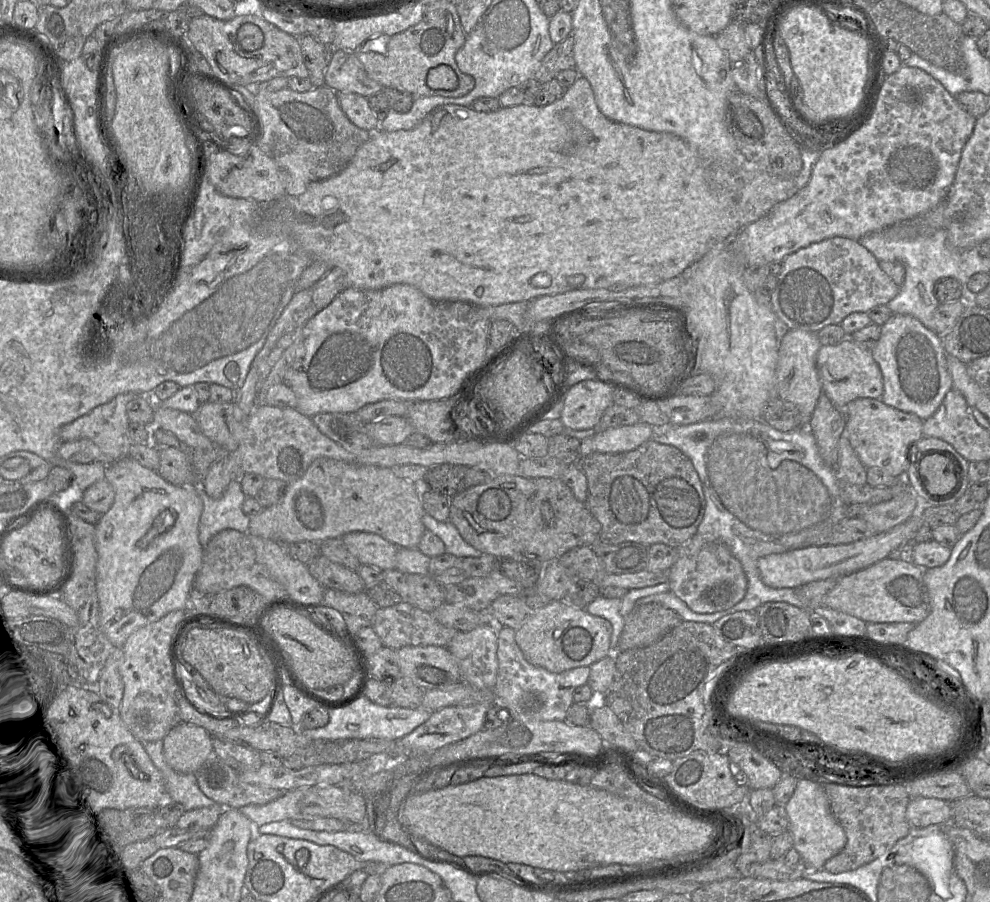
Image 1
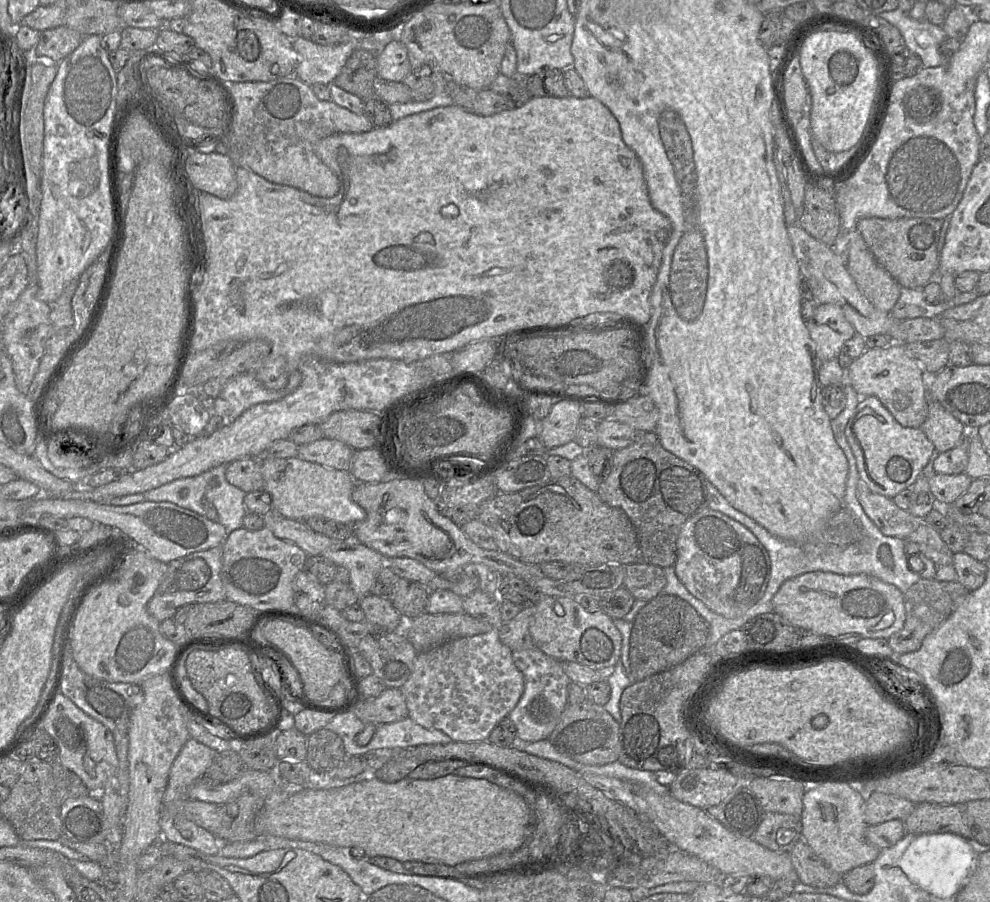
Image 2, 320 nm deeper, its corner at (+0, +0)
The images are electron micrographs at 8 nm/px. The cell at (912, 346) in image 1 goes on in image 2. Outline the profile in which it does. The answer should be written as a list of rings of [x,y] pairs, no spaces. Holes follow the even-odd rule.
[[[928,395],[928,415],[920,429],[933,443],[938,452],[945,452],[955,447],[963,435],[967,434],[966,427],[948,412],[939,402]]]

